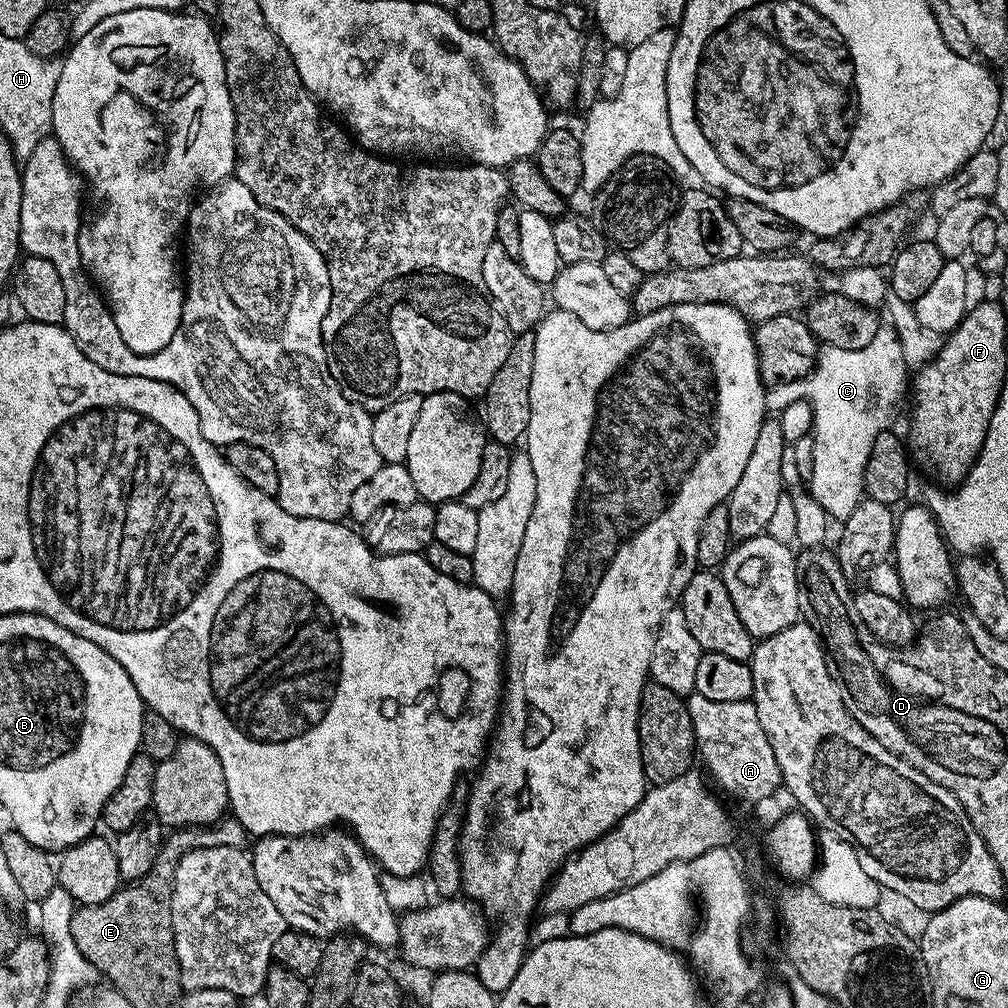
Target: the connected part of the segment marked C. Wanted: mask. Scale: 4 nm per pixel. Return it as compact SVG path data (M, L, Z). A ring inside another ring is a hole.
M882 326L874 336L869 346L860 350L842 350L841 347L825 345L816 359L816 365L808 376L786 382L767 389L764 394L764 407L772 414L778 414L786 406L796 401L808 401L814 410L813 444L820 444L814 448L814 470L811 476L865 476L866 459L874 440L894 425L893 422L906 394L906 386L910 384L907 376L908 365L902 350L902 338L897 332Z

